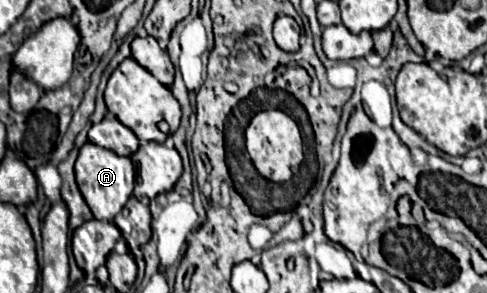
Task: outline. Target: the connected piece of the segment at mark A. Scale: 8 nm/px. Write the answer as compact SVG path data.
M86 142L80 148L78 160L76 160L76 182L94 218L112 222L114 216L124 208L126 200L130 198L134 188L134 178L136 178L136 170L128 156L118 156L116 152L100 148L92 142Z

